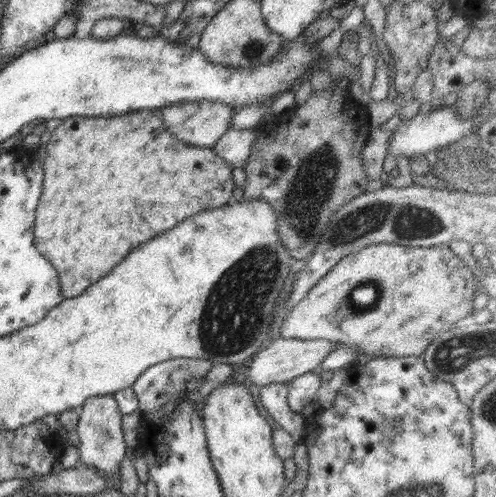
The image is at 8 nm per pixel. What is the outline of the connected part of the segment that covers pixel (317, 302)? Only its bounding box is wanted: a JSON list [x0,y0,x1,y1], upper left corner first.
[280,243,477,357]

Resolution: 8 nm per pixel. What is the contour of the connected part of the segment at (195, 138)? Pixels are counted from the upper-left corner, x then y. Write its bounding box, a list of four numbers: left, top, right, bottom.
[156,101,235,148]

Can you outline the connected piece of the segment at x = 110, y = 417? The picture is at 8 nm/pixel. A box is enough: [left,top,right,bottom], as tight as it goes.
[76,395,126,480]

